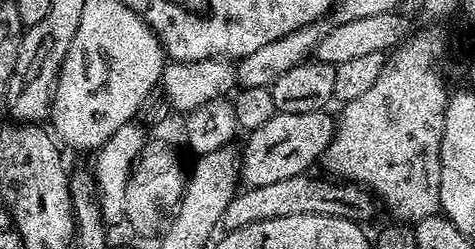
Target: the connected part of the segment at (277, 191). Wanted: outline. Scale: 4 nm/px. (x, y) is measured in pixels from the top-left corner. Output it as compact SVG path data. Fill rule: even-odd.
M302 174L283 178L283 182L271 182L271 186L255 186L238 191L231 198L227 210L223 210L220 227L234 232L240 228L251 226L255 222L263 222L271 218L287 218L291 214L319 214L320 216L338 216L344 220L366 222L373 216L375 197L360 184L342 182L324 175Z

